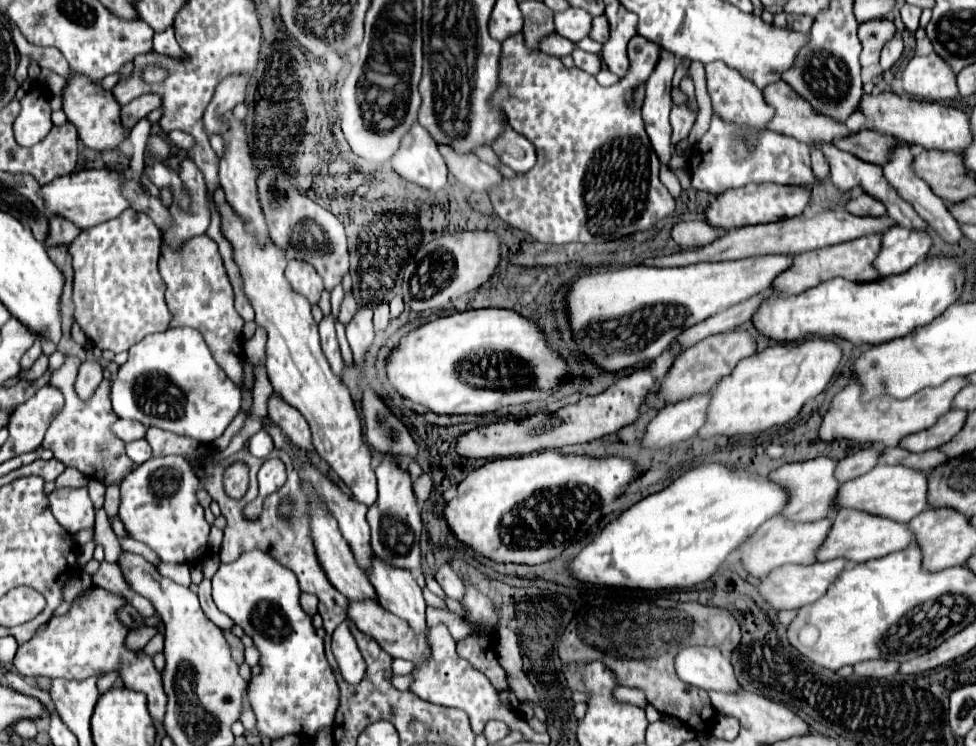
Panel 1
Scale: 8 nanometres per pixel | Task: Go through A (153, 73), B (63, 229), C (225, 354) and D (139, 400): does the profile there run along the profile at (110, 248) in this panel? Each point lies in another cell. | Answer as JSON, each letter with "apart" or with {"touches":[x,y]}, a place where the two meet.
{"A":"apart","B":{"touches":[75,237]},"C":{"touches":[165,287]},"D":{"touches":[146,336]}}

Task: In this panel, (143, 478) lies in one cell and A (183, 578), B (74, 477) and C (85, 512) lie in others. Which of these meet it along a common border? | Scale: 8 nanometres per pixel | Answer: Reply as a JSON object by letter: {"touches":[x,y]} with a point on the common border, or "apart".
{"A":{"touches":[174,563]},"B":"apart","C":"apart"}

